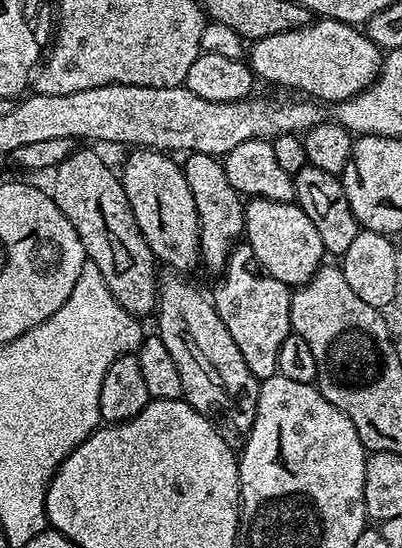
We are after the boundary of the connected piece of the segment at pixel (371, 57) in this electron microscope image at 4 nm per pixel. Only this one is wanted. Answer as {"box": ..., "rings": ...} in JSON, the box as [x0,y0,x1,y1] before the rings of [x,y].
{"box":[247,18,383,105],"rings":[[[318,18],[306,27],[256,40],[248,48],[247,62],[258,80],[266,79],[277,87],[294,87],[305,94],[302,96],[336,105],[366,91],[377,80],[383,51],[354,24]]]}

